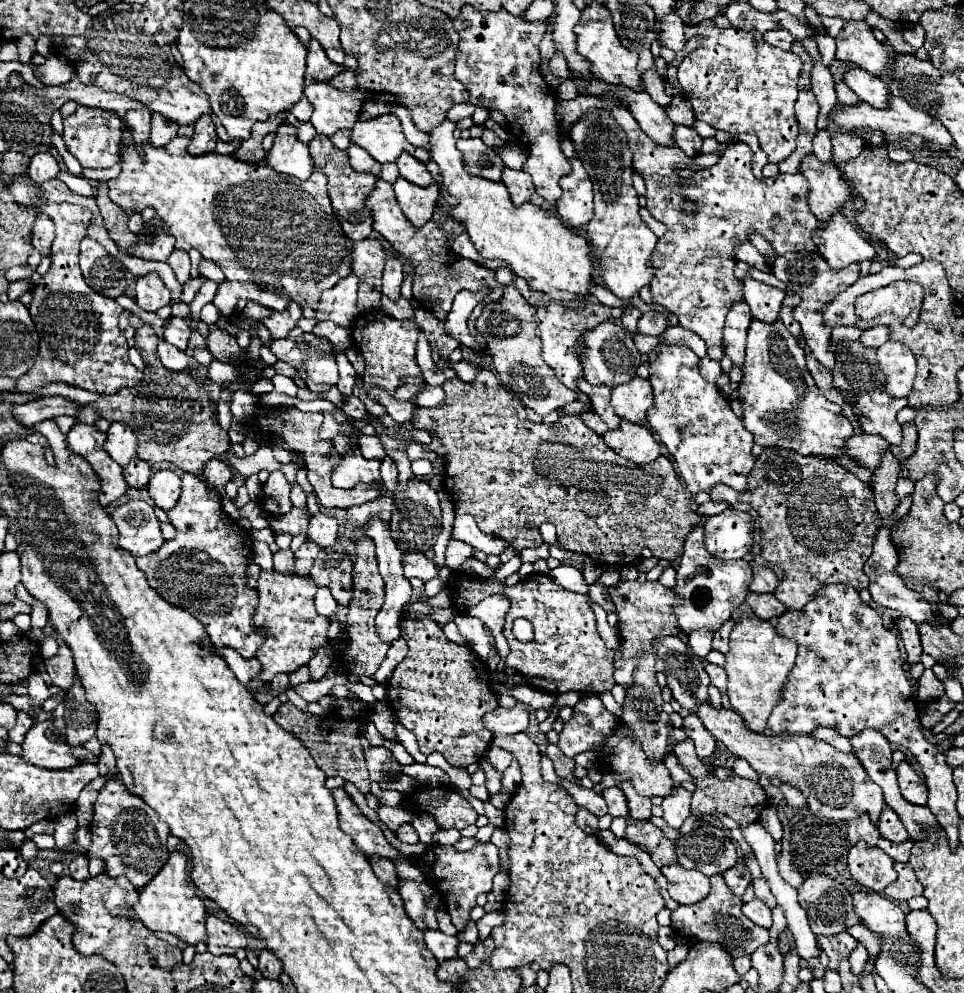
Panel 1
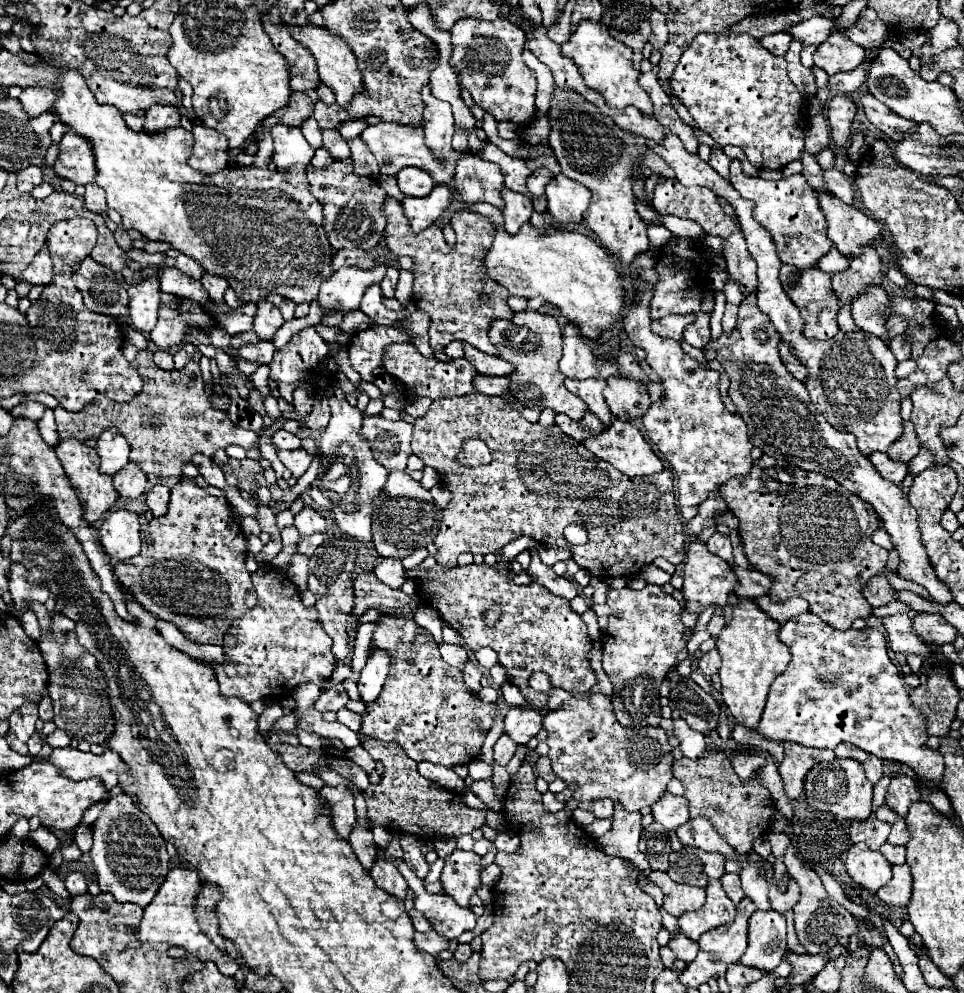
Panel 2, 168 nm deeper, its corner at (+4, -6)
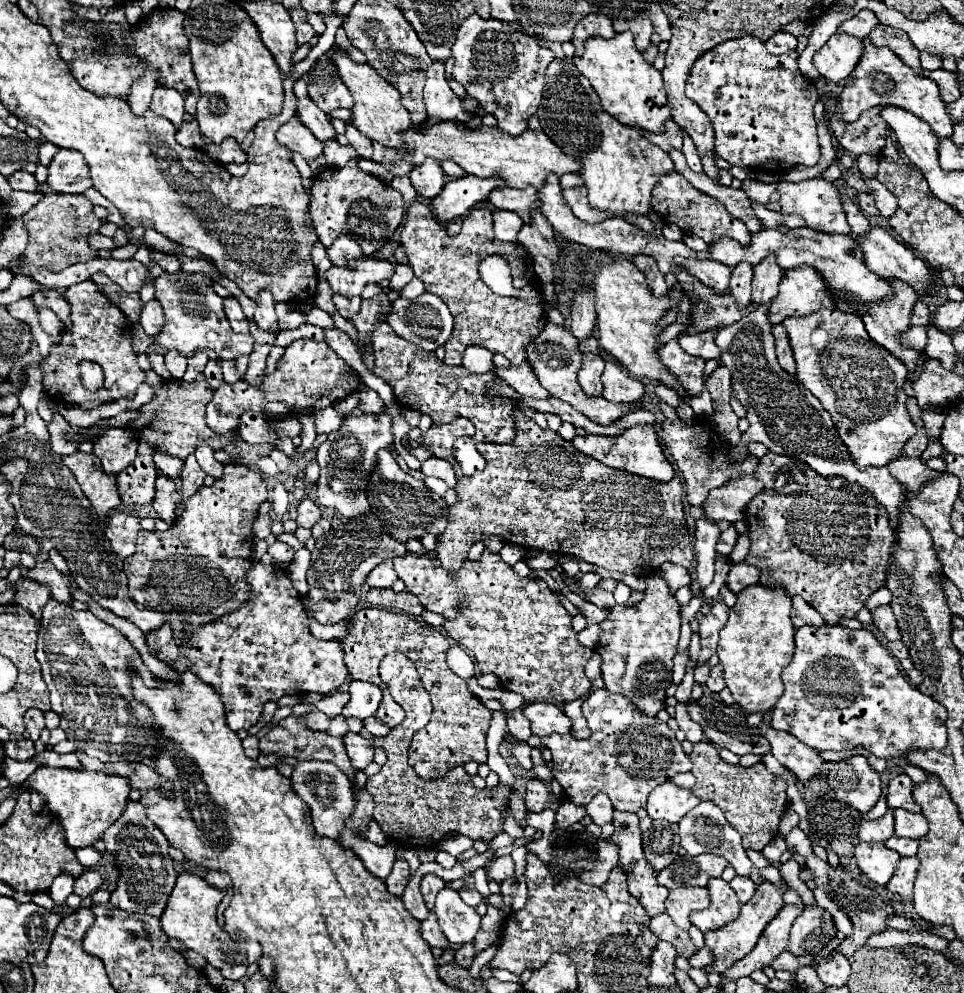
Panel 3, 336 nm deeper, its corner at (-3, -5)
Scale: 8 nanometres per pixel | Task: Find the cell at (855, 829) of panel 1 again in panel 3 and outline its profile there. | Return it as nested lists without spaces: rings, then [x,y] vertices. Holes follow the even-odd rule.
[[[887,809],[887,813],[879,819],[873,821],[863,821],[859,827],[859,839],[861,841],[875,841],[875,843],[885,843],[887,837],[891,837],[893,831],[893,809]]]

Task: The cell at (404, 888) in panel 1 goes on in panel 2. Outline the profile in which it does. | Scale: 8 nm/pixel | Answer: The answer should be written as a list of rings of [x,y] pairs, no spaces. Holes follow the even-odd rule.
[[[376,860],[378,864],[370,870],[370,876],[374,878],[374,882],[386,890],[388,894],[400,898],[402,902],[406,900],[406,892],[408,892],[408,882],[402,878],[402,874],[398,872],[398,868],[388,862],[388,860]]]

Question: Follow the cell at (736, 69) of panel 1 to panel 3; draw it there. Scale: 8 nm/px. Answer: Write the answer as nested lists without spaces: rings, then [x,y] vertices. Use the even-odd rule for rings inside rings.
[[[755,37],[731,39],[701,55],[691,69],[691,87],[685,87],[689,99],[693,99],[701,111],[711,119],[715,127],[715,151],[729,165],[743,169],[785,171],[795,165],[813,167],[821,157],[817,139],[817,123],[813,107],[819,99],[819,91],[813,81],[805,79],[797,69],[797,53],[771,55],[765,45]]]

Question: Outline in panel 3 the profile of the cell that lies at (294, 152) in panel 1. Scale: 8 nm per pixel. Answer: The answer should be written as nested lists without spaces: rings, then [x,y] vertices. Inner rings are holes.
[[[297,115],[279,127],[277,141],[305,159],[315,159],[323,153],[323,143],[317,141],[311,131],[307,131],[307,127],[299,121]]]

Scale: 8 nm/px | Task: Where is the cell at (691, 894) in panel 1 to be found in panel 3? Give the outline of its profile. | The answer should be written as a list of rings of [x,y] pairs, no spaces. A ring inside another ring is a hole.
[[[679,887],[669,891],[669,897],[665,901],[665,911],[675,921],[677,927],[689,929],[689,913],[695,909],[707,909],[709,907],[709,893],[705,887]]]

